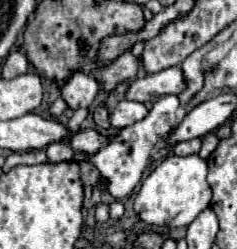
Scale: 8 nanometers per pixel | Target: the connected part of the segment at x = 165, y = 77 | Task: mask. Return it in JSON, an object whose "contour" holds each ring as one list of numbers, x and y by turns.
{"contour":[[171,66,157,74,149,74,131,82,127,98,137,102,151,102,153,98,161,98,167,94,181,94,187,88,181,66]]}

